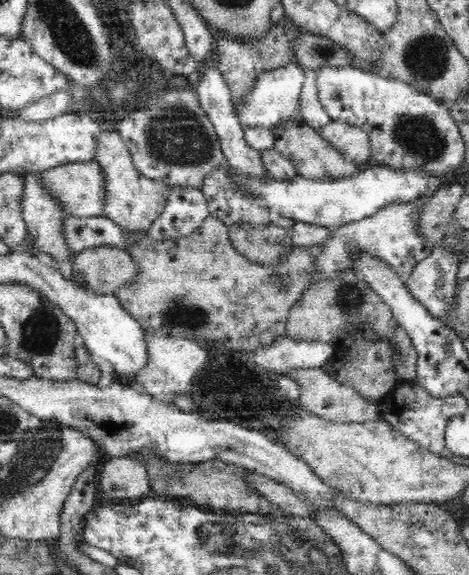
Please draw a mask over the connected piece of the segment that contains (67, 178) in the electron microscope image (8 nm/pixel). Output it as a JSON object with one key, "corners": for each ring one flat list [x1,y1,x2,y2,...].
{"corners":[[95,160,87,163,65,164,42,172,40,176,44,180,44,186,57,201,61,202,63,210,68,216,78,218,104,216,106,200,104,171]]}

